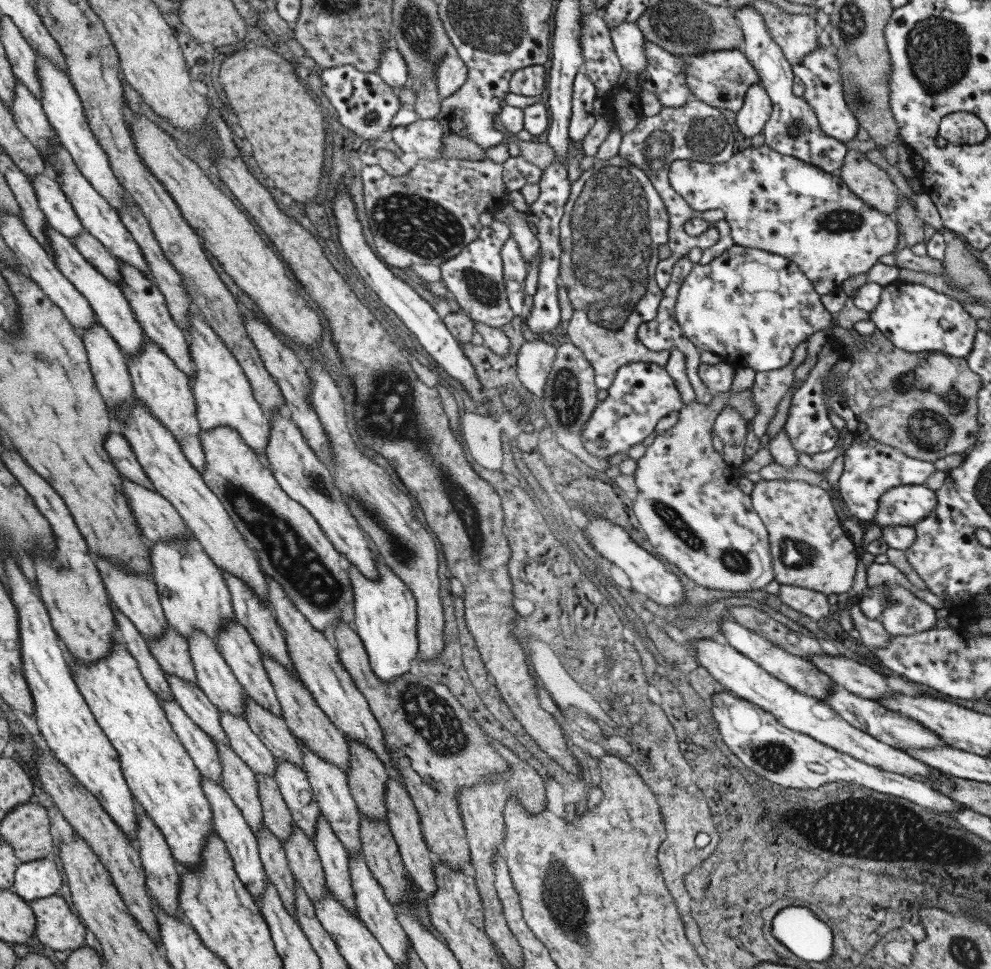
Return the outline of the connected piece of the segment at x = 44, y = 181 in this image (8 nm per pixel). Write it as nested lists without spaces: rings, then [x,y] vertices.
[[[48,173],[34,176],[30,180],[47,224],[75,242],[75,238],[81,235],[85,228],[58,182]]]

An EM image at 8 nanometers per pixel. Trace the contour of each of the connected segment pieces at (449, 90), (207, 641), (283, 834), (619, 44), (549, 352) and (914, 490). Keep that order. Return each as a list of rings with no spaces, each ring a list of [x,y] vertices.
[[[448,54],[440,60],[436,68],[436,86],[442,99],[452,96],[467,80],[468,70],[460,58],[453,58]]]
[[[197,630],[191,634],[188,642],[190,657],[195,668],[197,685],[204,691],[204,694],[215,704],[220,711],[245,719],[245,692],[242,685],[235,678],[233,671],[224,661],[221,653],[217,649],[217,644],[213,638],[207,637],[204,631]]]
[[[262,773],[255,775],[258,781],[259,799],[263,806],[263,824],[284,844],[292,832],[291,826],[294,823],[290,809],[278,790],[279,786],[274,776]]]
[[[622,22],[609,31],[609,34],[621,67],[637,79],[648,64],[644,55],[646,41],[640,27],[635,22]]]
[[[526,341],[517,354],[517,375],[525,388],[542,398],[557,348],[546,341]]]
[[[926,485],[895,486],[882,494],[873,523],[913,527],[932,514],[937,504],[935,490]]]

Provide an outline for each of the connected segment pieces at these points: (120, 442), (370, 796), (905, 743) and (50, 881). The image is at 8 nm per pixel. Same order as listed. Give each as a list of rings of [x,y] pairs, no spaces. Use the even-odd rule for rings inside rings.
[[[112,429],[105,436],[104,448],[120,474],[129,478],[132,482],[140,484],[140,486],[145,486],[155,491],[154,485],[146,476],[146,473],[137,461],[130,443],[124,435]]]
[[[346,739],[350,751],[347,783],[357,808],[370,820],[388,823],[385,790],[389,776],[385,764],[364,743]]]
[[[836,685],[827,696],[827,703],[852,726],[866,731],[866,734],[877,738],[880,742],[886,743],[897,749],[935,749],[936,747],[946,746],[945,742],[931,730],[916,722],[913,718],[894,712],[889,708],[884,708],[878,700],[867,699],[841,686]]]
[[[50,858],[32,860],[19,865],[15,872],[14,884],[10,890],[27,903],[37,898],[48,898],[57,894],[62,886],[62,874]]]

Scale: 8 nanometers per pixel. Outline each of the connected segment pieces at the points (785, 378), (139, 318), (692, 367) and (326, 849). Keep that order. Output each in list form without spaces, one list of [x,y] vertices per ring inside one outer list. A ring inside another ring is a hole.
[[[808,339],[803,340],[794,349],[791,361],[784,367],[755,373],[755,381],[750,390],[754,393],[754,401],[758,405],[758,414],[751,421],[756,437],[766,434],[768,423],[776,414],[776,407],[795,380],[795,370],[808,354]]]
[[[119,261],[119,271],[122,275],[119,287],[132,307],[136,321],[143,328],[145,336],[156,341],[161,349],[177,364],[177,367],[190,378],[195,375],[192,357],[189,351],[189,341],[186,332],[182,330],[170,315],[164,295],[150,279],[147,279],[137,268]]]
[[[683,256],[679,258],[672,269],[672,276],[669,282],[669,285],[663,289],[663,299],[660,301],[660,306],[654,320],[650,322],[644,322],[637,332],[638,340],[654,352],[658,352],[659,350],[669,350],[672,351],[673,348],[679,350],[680,352],[684,353],[685,356],[685,365],[687,368],[687,377],[695,390],[695,400],[701,402],[702,404],[710,404],[714,397],[714,393],[704,384],[704,381],[700,378],[699,375],[699,368],[701,365],[700,362],[700,352],[696,348],[696,345],[680,330],[680,326],[678,322],[676,322],[676,315],[675,315],[675,306],[676,301],[679,295],[679,288],[680,285],[683,283],[683,280],[690,274],[692,267],[694,264],[688,259],[687,256]]]
[[[321,812],[317,822],[313,843],[325,872],[327,888],[353,915],[357,916],[347,850]]]

